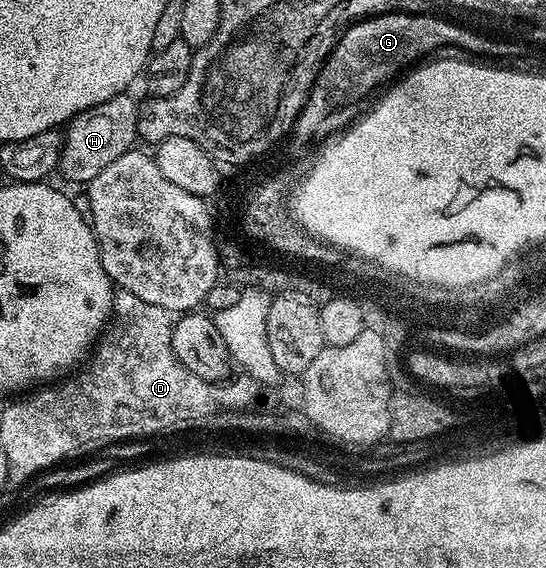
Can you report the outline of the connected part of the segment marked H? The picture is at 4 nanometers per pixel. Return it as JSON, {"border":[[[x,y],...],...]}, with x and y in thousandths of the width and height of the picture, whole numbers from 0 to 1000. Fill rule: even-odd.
{"border":[[[229,162],[203,171],[201,176],[139,202],[123,217],[114,239],[115,261],[110,264],[110,310],[115,308],[148,327],[156,326],[176,313],[203,285],[244,262],[253,246],[251,204],[256,187],[236,169],[238,165]]]}

